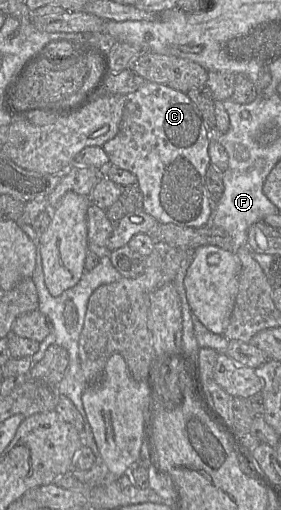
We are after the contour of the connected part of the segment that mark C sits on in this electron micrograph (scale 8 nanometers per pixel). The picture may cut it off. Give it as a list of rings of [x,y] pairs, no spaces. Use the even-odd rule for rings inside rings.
[[[147,81],[138,90],[126,95],[119,132],[102,147],[111,165],[137,177],[137,186],[143,194],[144,212],[161,224],[201,228],[209,225],[214,205],[206,184],[206,172],[210,165],[210,141],[211,132],[186,93]]]

